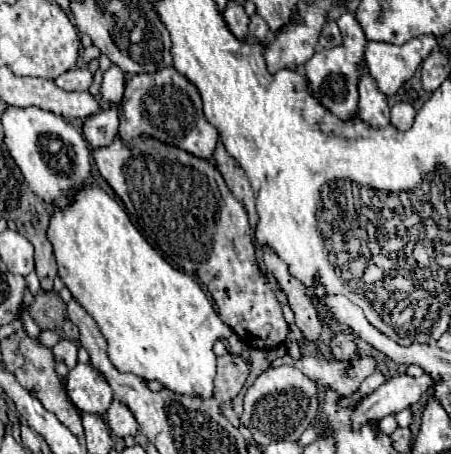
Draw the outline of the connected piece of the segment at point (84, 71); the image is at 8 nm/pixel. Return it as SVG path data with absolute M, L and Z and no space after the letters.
M79 67L75 71L71 69L61 77L57 77L55 83L67 91L87 91L93 83L93 73L87 67Z

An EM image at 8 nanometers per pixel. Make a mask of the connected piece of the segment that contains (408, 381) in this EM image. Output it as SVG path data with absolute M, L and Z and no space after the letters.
M431 375L393 377L357 405L357 409L351 413L351 429L357 431L367 423L377 423L387 415L395 415L411 407L433 385L435 381Z

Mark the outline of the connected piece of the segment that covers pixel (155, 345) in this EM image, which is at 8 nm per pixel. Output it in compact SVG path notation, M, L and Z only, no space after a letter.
M89 185L89 187L83 187L79 193L73 195L73 201L65 207L65 209L57 209L51 217L51 225L49 225L49 231L47 231L47 237L49 241L53 243L53 249L55 249L55 259L57 259L57 267L59 267L59 277L63 279L63 283L69 287L71 295L79 301L79 305L91 313L91 317L95 319L99 331L103 333L103 337L107 339L107 345L109 345L109 359L111 363L121 371L121 373L133 373L145 381L159 381L163 389L169 389L177 395L191 395L191 397L201 397L201 399L209 399L213 397L215 393L215 373L217 373L217 355L213 353L213 345L215 341L221 337L221 335L231 335L231 329L219 319L219 315L215 313L213 305L209 303L207 295L203 293L203 289L199 287L199 283L185 275L183 271L177 271L173 269L147 241L145 237L133 227L131 219L127 217L123 205L107 195L103 189L95 187L95 185Z

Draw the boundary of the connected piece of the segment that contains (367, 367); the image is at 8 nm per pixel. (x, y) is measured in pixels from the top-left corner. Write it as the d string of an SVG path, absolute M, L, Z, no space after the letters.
M289 355L283 359L273 361L275 365L295 365L299 371L303 371L309 379L313 379L323 389L333 389L339 395L351 395L357 391L361 381L375 373L375 361L371 357L357 359L353 363L337 363L333 359L323 357L311 357L305 355L303 359L295 361Z

